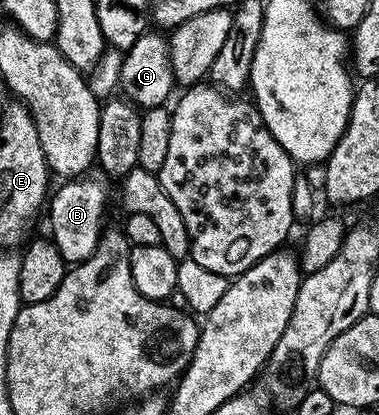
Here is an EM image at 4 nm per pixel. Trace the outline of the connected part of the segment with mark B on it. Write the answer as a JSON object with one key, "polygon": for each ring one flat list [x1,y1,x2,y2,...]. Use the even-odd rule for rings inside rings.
{"polygon":[[85,175,63,182,60,190,51,194,46,205,46,217,48,213,48,225,53,243,62,251,62,259,72,267,80,265,94,251,100,242,100,234,106,228,104,212,108,209,108,189,99,181,99,176]]}

